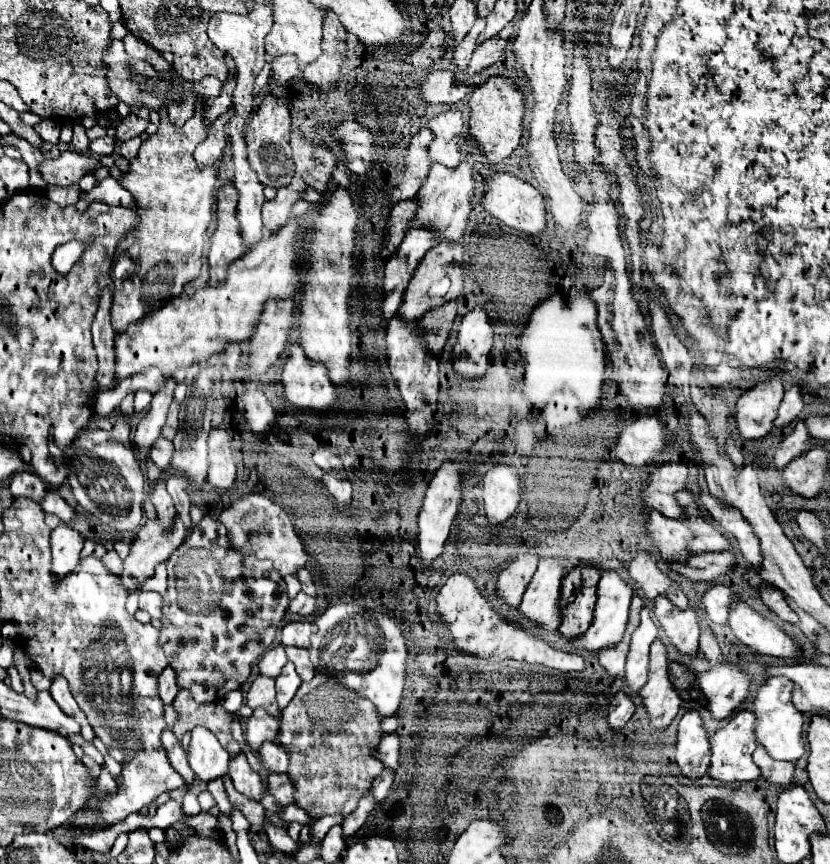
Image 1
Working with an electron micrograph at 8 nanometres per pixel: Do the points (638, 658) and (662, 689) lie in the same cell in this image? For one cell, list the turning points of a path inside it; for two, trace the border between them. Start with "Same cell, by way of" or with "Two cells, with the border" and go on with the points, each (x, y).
Two cells, with the border (638, 697), (639, 692), (642, 690), (642, 687), (644, 687), (648, 680), (650, 649), (652, 643), (657, 639)

